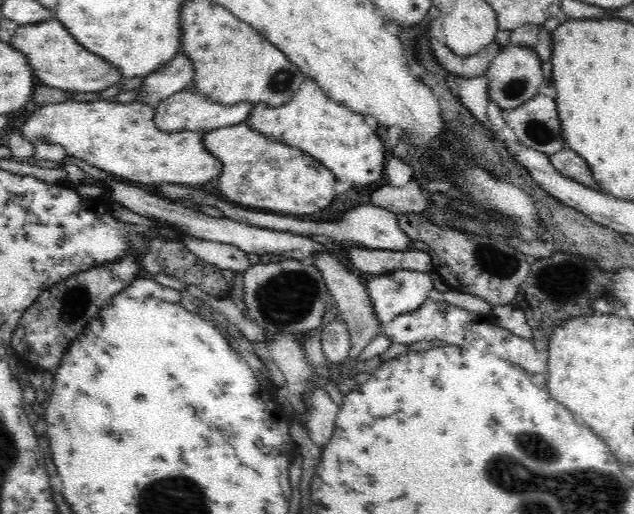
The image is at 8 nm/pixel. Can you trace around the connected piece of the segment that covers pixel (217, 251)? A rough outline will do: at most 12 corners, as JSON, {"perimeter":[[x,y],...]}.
{"perimeter":[[181,239],[193,254],[221,270],[243,273],[252,265],[236,246]]}

